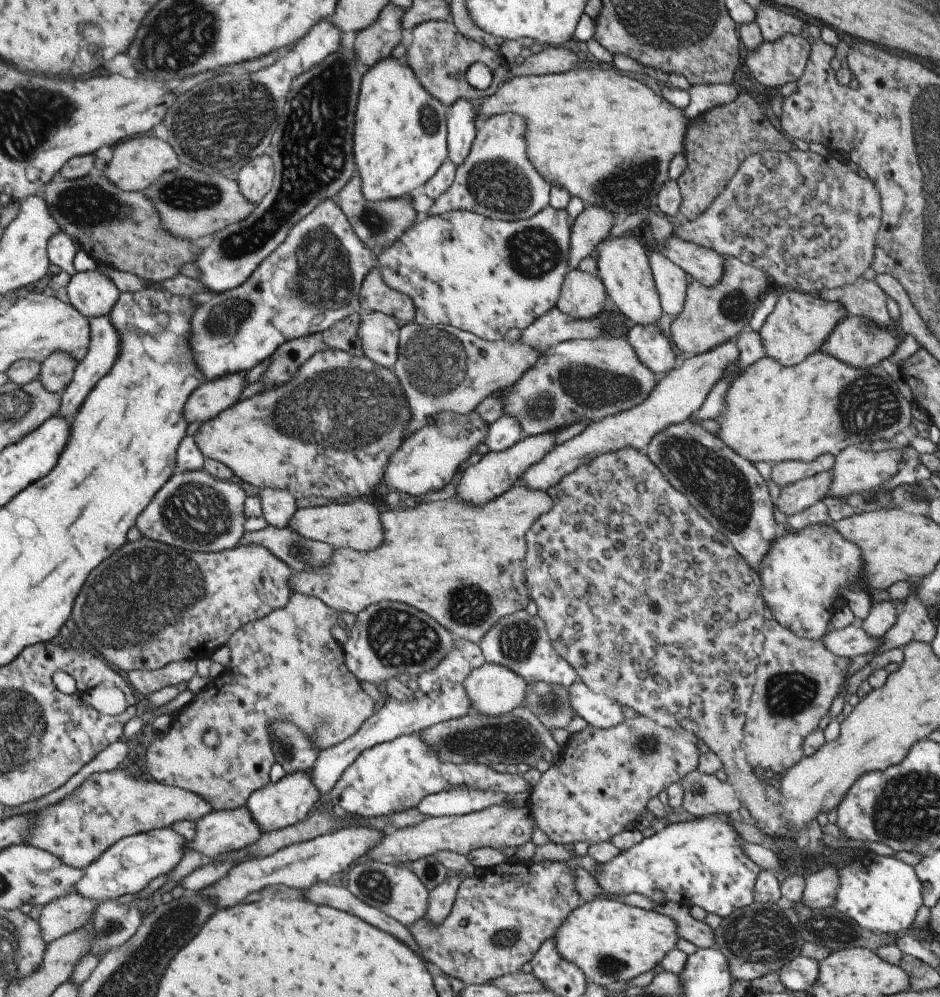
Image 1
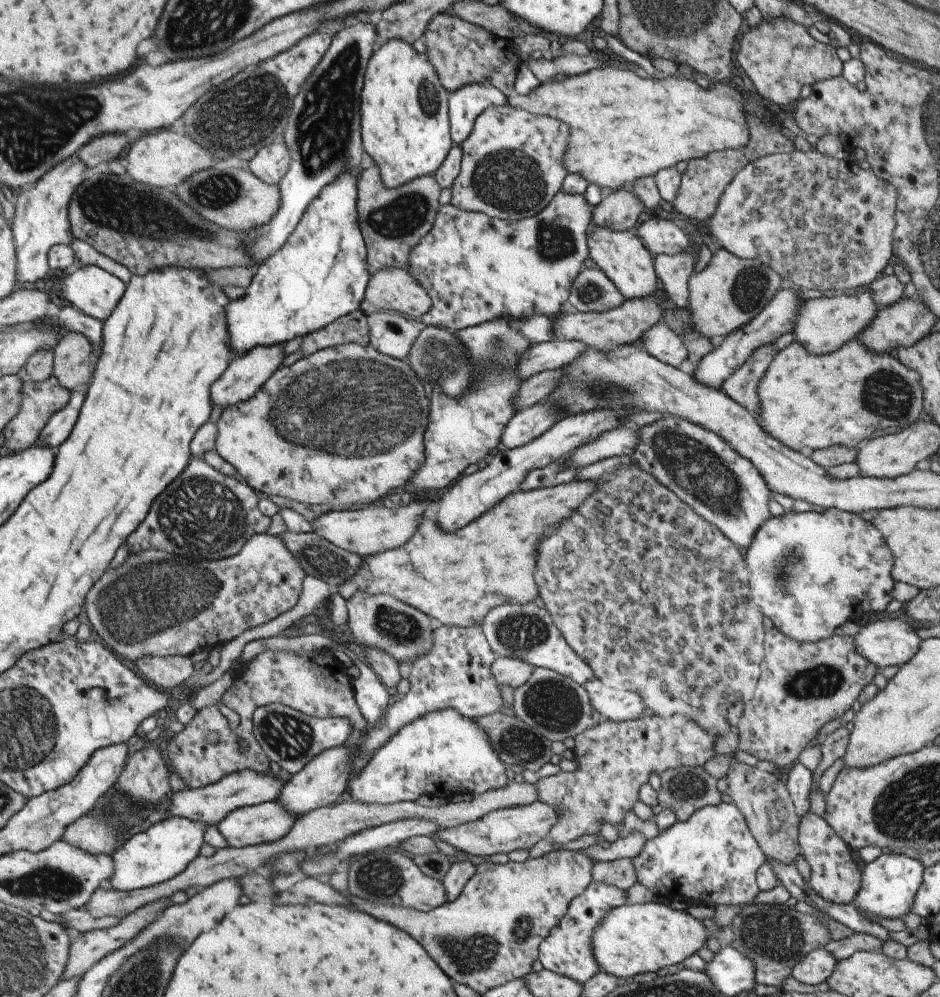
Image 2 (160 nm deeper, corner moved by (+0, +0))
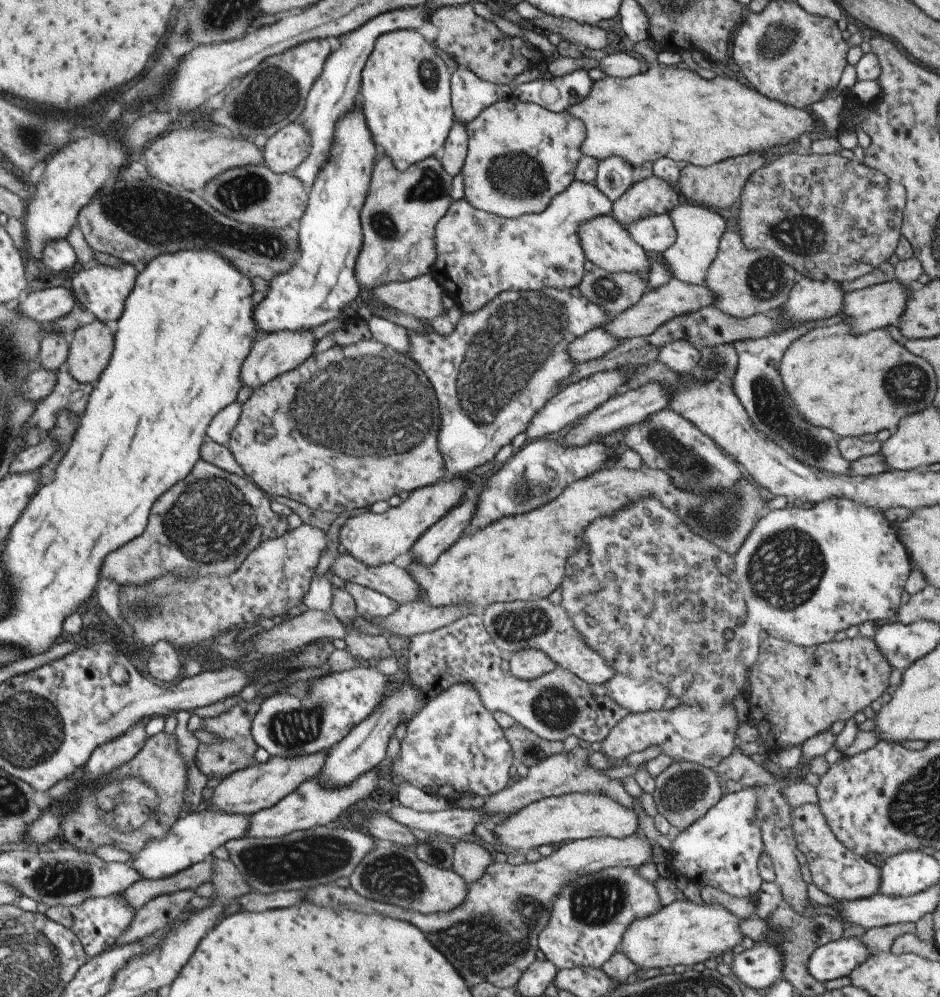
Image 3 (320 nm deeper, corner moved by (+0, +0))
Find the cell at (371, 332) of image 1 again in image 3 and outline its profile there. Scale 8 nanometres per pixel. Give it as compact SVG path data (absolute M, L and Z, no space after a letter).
M371 315L366 323L372 340L397 350L399 354L405 354L409 350L409 336L405 328L389 322L387 318L374 315Z

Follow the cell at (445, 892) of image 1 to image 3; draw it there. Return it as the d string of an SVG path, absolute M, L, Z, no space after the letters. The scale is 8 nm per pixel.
M474 837L453 842L453 848L451 870L461 876L466 885L479 880L487 864L493 862L494 852Z

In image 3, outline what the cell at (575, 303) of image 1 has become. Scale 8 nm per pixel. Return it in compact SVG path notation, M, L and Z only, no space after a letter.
M594 266L583 274L577 290L611 317L637 304L647 283L635 272L609 273Z

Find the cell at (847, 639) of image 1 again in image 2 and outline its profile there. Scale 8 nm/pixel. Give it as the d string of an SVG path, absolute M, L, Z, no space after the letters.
M899 618L869 622L852 637L855 652L879 670L905 664L917 652L921 642L913 626Z

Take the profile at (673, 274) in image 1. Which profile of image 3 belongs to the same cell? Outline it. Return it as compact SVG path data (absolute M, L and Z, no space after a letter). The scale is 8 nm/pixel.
M699 204L678 205L668 213L668 216L675 228L676 238L659 258L668 267L672 279L691 285L702 284L709 264L715 259L726 219L722 218L719 213Z

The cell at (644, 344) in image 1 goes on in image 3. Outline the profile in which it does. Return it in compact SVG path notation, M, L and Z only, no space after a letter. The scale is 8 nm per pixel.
M671 340L671 342L667 342L667 344L663 344L661 348L659 348L656 360L658 360L660 364L663 364L666 368L669 368L669 370L677 372L677 374L689 374L691 368L695 368L695 366L697 366L699 357L699 349L695 349L691 342L687 342L685 340Z

